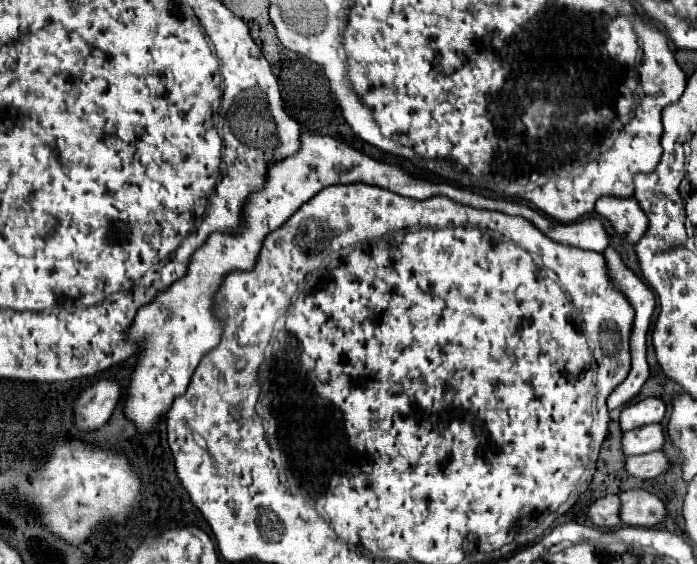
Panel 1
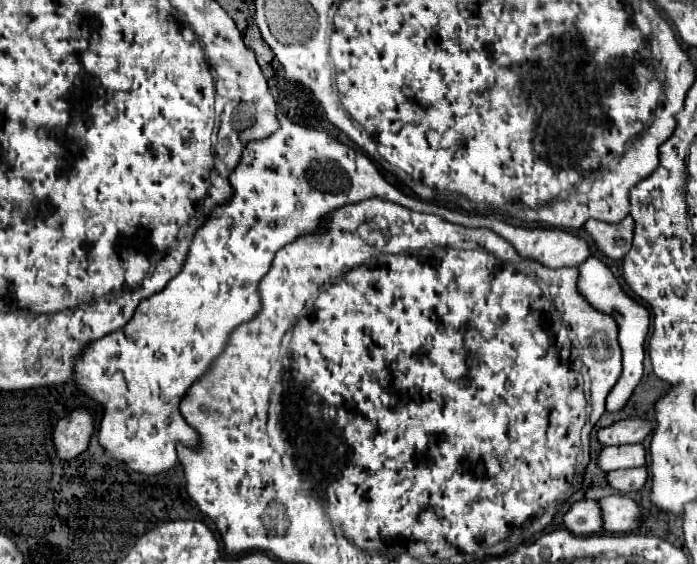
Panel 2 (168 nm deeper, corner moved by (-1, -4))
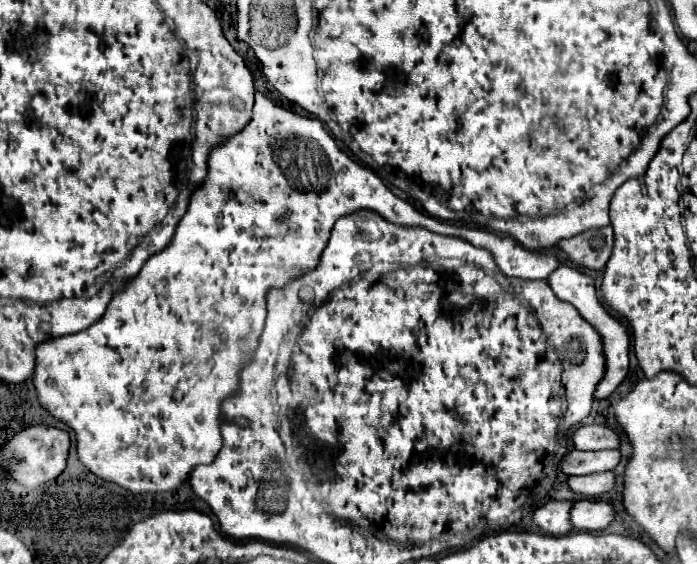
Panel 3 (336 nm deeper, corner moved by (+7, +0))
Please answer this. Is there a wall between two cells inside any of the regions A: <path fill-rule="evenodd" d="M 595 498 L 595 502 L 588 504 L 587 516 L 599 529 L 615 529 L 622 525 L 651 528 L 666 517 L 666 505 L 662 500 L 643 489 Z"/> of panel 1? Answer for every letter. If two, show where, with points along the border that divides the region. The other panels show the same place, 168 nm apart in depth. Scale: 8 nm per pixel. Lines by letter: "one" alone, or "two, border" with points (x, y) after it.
A: two, border (618, 495), (618, 518), (621, 525)

